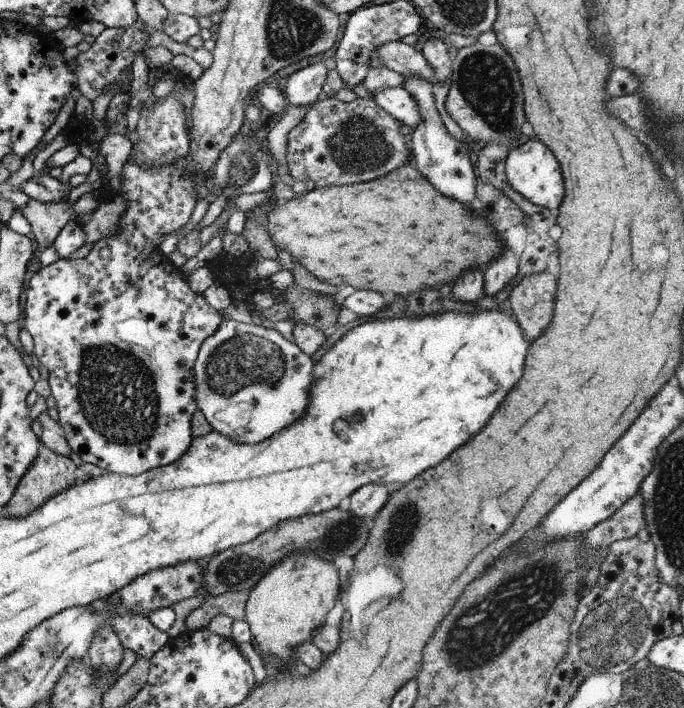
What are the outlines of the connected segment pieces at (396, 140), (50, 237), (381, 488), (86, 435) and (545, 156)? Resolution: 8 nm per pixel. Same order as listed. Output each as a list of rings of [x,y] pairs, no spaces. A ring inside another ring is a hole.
[[[357,97],[349,103],[333,98],[315,101],[300,122],[286,134],[285,160],[288,173],[295,182],[311,180],[314,188],[357,184],[385,176],[387,172],[410,162],[411,145],[405,142],[399,132],[401,125],[373,99]]]
[[[91,192],[82,194],[72,205],[50,202],[43,204],[28,199],[26,204],[19,208],[19,214],[27,220],[37,244],[37,250],[43,250],[53,244],[57,233],[71,218],[79,219],[83,215],[89,216],[99,205],[93,200]]]
[[[373,482],[360,486],[349,497],[347,510],[353,512],[359,518],[375,516],[378,510],[385,504],[390,493],[390,487]]]
[[[133,160],[123,164],[120,172],[120,185],[117,196],[125,202],[125,209],[118,220],[118,231],[115,235],[107,235],[97,238],[88,254],[80,260],[65,261],[58,260],[39,270],[29,278],[25,290],[25,304],[23,304],[23,328],[29,332],[32,338],[32,353],[43,368],[47,368],[47,384],[51,396],[55,400],[55,409],[58,414],[65,442],[72,452],[75,452],[83,463],[87,463],[101,470],[118,475],[135,476],[147,472],[152,468],[167,466],[175,460],[179,460],[185,450],[191,444],[191,417],[195,412],[196,404],[194,399],[193,363],[196,359],[200,344],[211,336],[222,321],[222,315],[214,310],[203,299],[202,294],[195,294],[187,286],[186,276],[171,265],[168,257],[163,253],[159,254],[157,248],[167,234],[181,229],[189,220],[197,197],[201,194],[201,182],[197,176],[190,175],[181,169],[178,164],[165,164],[165,166],[137,166]]]
[[[537,138],[522,139],[514,144],[512,149],[508,151],[504,164],[505,176],[511,188],[533,204],[556,211],[563,200],[565,190],[562,170],[559,170],[560,164],[555,160],[555,155]]]

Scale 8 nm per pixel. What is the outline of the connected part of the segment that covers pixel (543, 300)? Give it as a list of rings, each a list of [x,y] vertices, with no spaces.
[[[547,271],[525,276],[510,290],[508,308],[529,344],[549,324],[555,293],[556,280]]]

